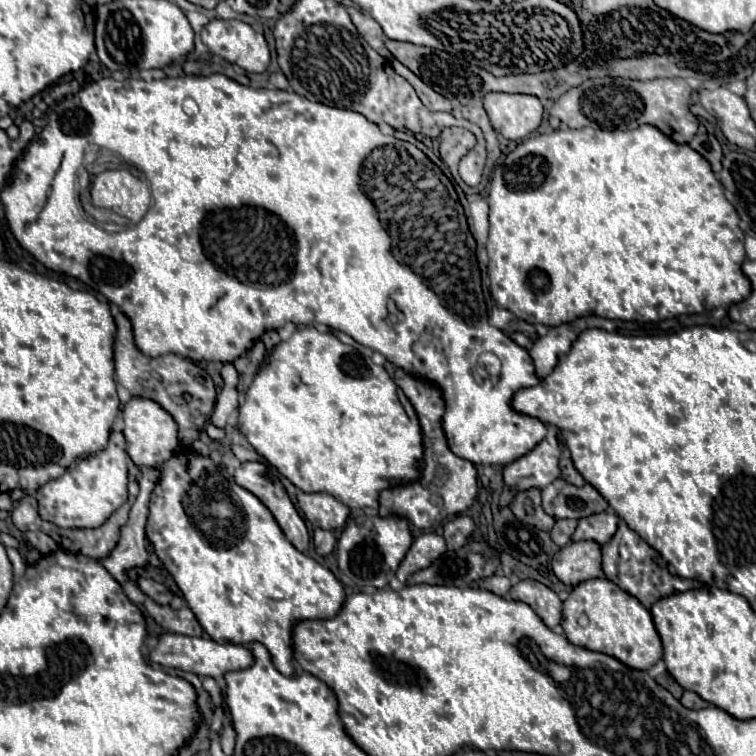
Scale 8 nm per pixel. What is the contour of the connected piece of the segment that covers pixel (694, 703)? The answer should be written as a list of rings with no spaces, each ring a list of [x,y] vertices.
[[[684,692],[684,696],[680,698],[680,702],[686,706],[686,708],[692,708],[692,710],[700,710],[700,708],[708,708],[708,702],[702,700],[698,694],[694,692]]]

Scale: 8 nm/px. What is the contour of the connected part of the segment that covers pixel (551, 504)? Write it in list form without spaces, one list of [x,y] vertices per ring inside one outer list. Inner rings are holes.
[[[554,480],[542,488],[542,508],[554,518],[586,518],[608,510],[608,502],[590,486],[576,488],[566,480]]]

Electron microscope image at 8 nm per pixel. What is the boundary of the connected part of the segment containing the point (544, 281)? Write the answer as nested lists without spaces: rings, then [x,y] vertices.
[[[640,126],[636,130],[554,130],[552,134],[540,134],[518,144],[504,162],[494,170],[488,192],[490,206],[490,236],[488,236],[488,276],[492,280],[492,298],[498,306],[504,306],[520,320],[530,324],[560,326],[580,316],[600,316],[612,320],[636,320],[636,322],[660,322],[682,314],[682,306],[690,314],[700,314],[712,308],[728,308],[730,304],[742,302],[750,294],[750,282],[742,274],[744,234],[738,228],[738,214],[726,200],[722,184],[716,180],[710,164],[688,144],[676,144],[666,138],[656,126]]]

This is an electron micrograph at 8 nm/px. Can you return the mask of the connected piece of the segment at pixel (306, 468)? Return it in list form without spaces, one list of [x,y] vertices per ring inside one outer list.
[[[312,326],[296,330],[288,340],[278,342],[278,346],[266,352],[238,408],[238,430],[296,488],[304,492],[328,492],[348,508],[378,508],[380,490],[412,482],[420,474],[420,426],[410,422],[398,402],[394,380],[382,366],[362,356],[356,348]]]

